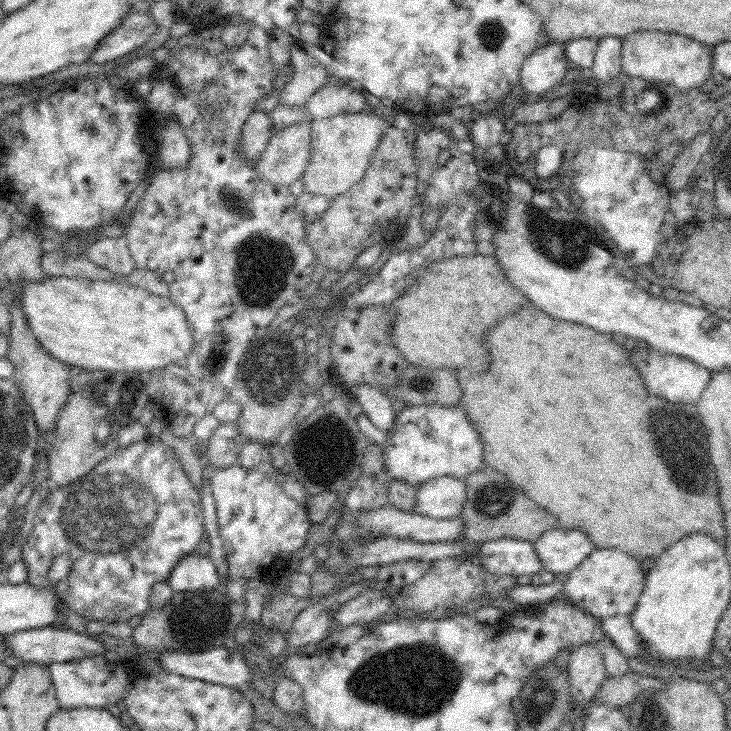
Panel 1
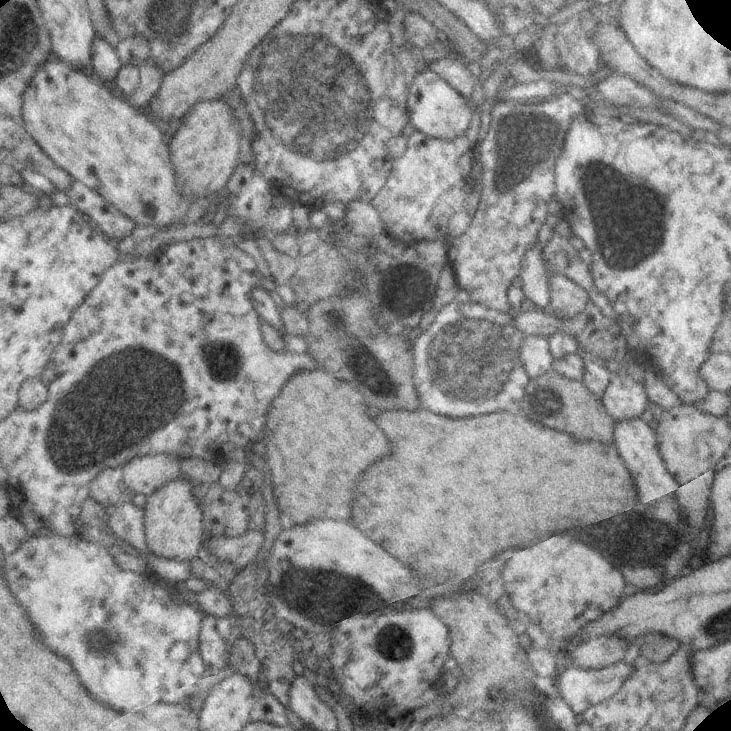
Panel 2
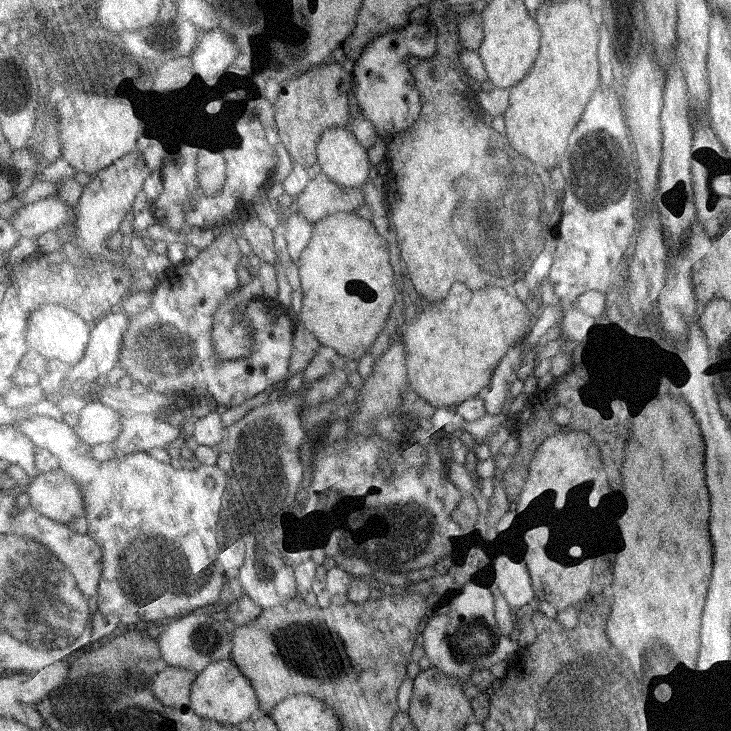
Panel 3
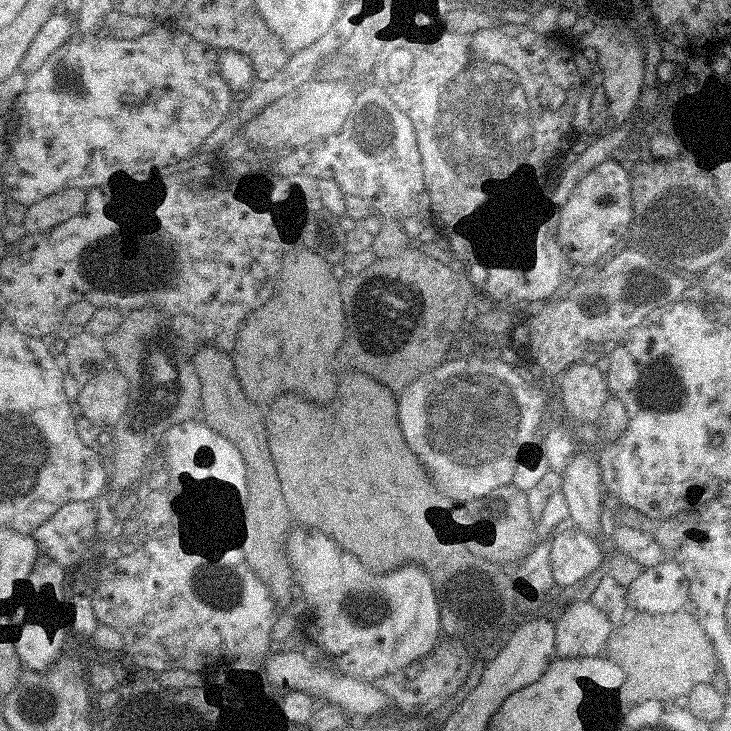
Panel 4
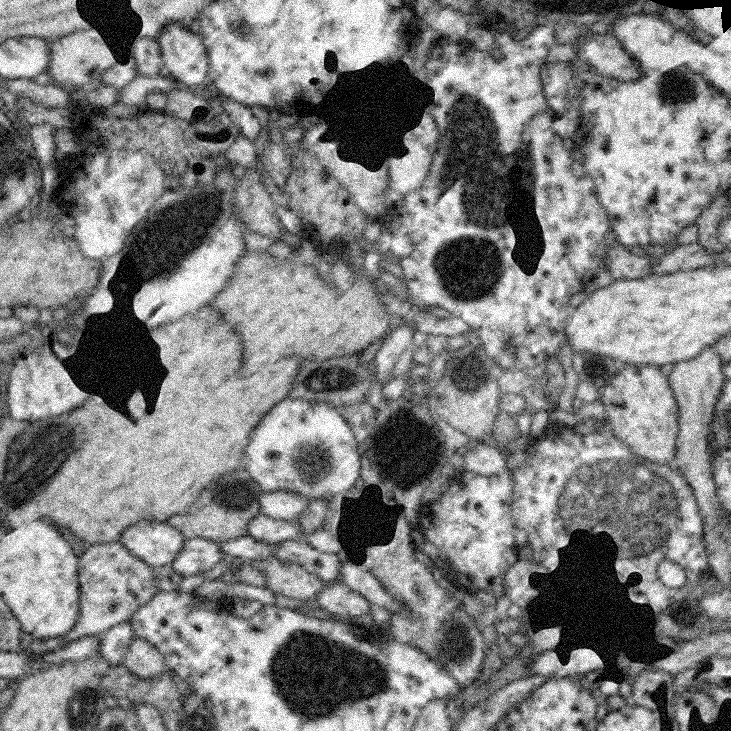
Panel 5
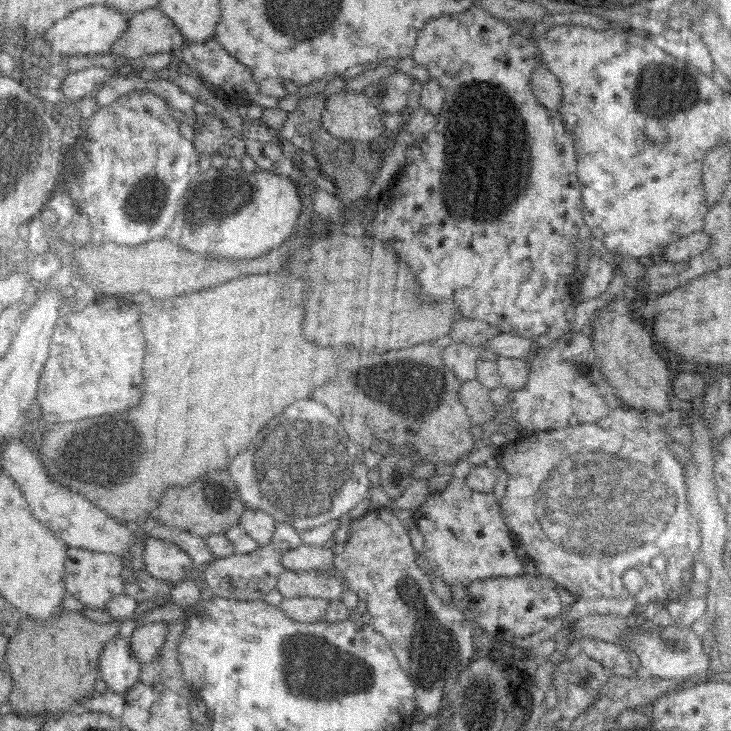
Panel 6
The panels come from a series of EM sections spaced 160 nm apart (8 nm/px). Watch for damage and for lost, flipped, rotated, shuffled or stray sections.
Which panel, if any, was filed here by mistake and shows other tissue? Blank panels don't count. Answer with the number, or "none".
3

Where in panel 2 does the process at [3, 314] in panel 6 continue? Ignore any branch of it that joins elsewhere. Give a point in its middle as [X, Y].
[599, 651]

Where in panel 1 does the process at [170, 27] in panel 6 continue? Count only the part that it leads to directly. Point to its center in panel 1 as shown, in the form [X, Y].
[653, 57]

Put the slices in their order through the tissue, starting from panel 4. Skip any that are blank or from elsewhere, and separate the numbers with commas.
4, 6, 2, 5, 1

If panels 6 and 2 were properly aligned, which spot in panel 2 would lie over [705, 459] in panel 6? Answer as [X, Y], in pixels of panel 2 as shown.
[209, 50]

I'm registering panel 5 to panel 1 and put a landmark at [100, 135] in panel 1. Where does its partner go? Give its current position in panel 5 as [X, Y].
[628, 136]

